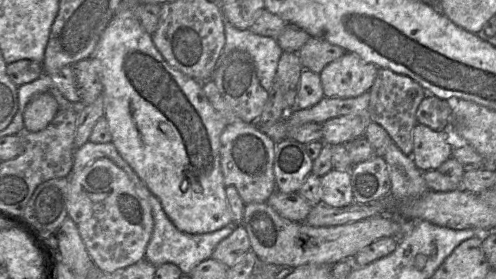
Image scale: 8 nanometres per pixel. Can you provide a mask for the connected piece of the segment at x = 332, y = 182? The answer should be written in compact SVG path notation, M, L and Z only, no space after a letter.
M331 169L320 178L321 203L330 207L342 208L354 202L351 172Z

